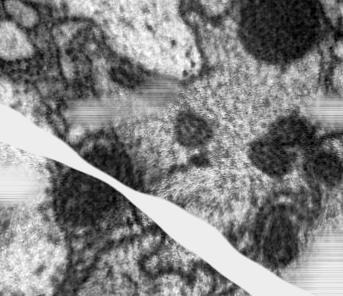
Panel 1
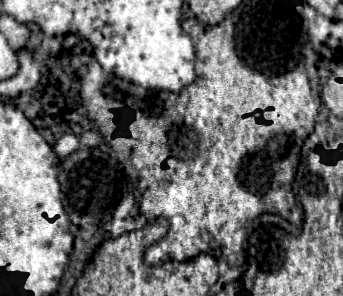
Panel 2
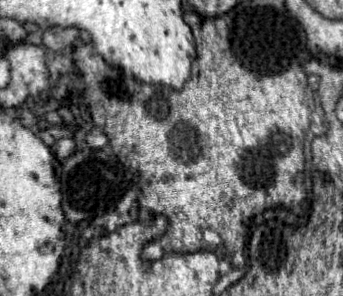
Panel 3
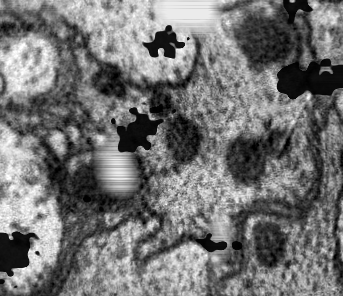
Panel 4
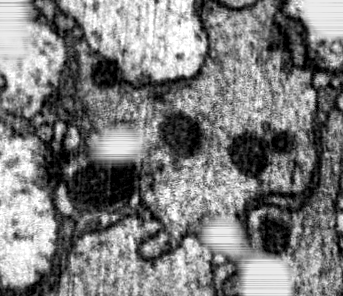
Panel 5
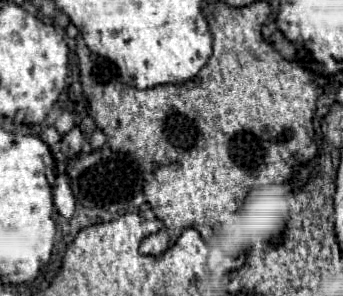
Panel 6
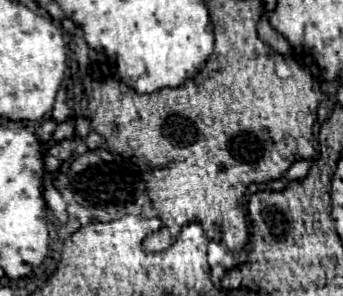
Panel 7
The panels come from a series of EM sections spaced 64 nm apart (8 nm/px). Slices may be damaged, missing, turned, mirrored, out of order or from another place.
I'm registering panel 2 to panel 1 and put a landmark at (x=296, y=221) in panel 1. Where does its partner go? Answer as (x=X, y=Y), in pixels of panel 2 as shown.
(x=284, y=242)

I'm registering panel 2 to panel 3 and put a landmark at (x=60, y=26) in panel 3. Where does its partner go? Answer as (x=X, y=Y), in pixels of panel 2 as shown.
(x=60, y=29)

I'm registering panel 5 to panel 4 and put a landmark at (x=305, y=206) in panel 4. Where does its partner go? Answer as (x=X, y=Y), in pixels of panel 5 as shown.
(x=304, y=204)

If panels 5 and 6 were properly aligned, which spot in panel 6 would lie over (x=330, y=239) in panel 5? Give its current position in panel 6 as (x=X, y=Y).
(x=330, y=238)

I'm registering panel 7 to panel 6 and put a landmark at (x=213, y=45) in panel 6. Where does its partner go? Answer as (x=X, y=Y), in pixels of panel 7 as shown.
(x=214, y=41)

